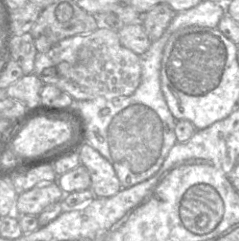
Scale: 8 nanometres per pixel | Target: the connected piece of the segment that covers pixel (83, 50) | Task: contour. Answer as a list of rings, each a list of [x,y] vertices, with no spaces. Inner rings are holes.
[[[108,28],[67,37],[47,52],[38,52],[33,73],[44,84],[57,86],[74,100],[126,97],[133,94],[141,82],[140,56],[124,47],[118,32]]]

